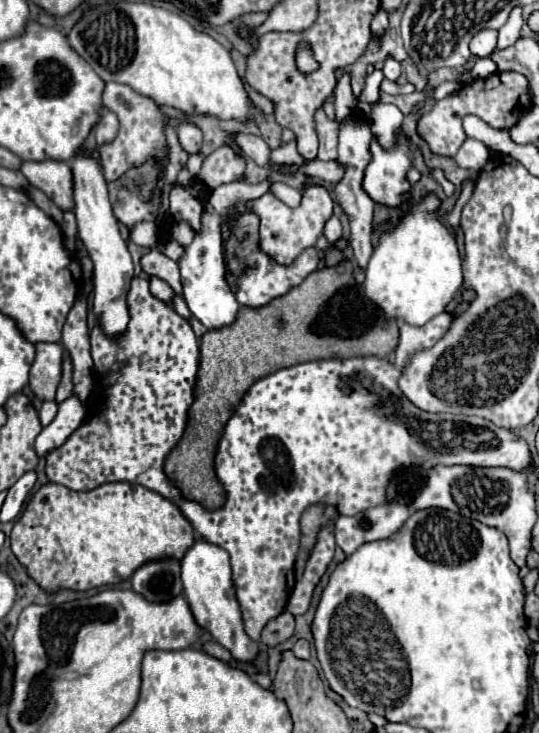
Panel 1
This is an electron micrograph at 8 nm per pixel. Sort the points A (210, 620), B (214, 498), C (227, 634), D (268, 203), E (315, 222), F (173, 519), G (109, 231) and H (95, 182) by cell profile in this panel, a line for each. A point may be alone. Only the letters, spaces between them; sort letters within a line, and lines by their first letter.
A C
B
D E
F
G H

